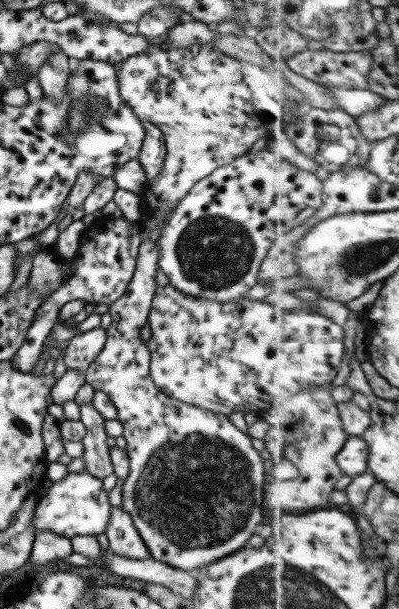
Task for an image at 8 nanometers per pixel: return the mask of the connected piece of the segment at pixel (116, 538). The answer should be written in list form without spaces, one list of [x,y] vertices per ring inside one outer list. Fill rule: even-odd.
[[[121,507],[110,510],[107,535],[108,549],[119,556],[143,560],[150,557],[147,545],[143,542],[139,531],[134,527],[130,514]]]

